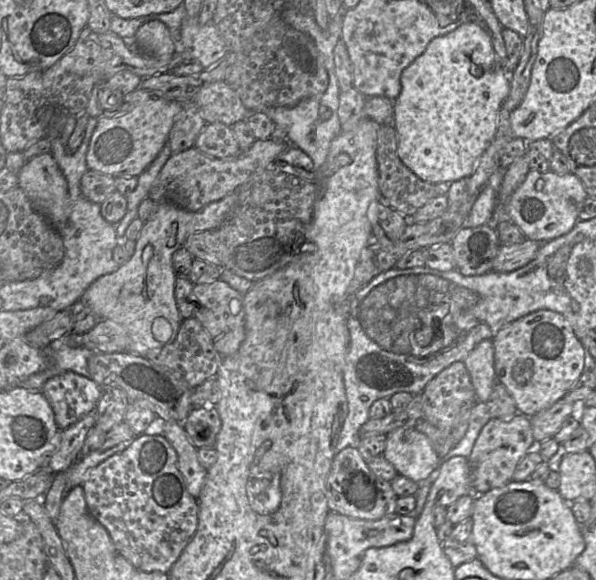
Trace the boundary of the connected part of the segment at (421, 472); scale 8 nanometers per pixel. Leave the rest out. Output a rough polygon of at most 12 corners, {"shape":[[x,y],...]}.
{"shape":[[412,428],[388,433],[383,457],[416,483],[439,469],[429,439]]}

